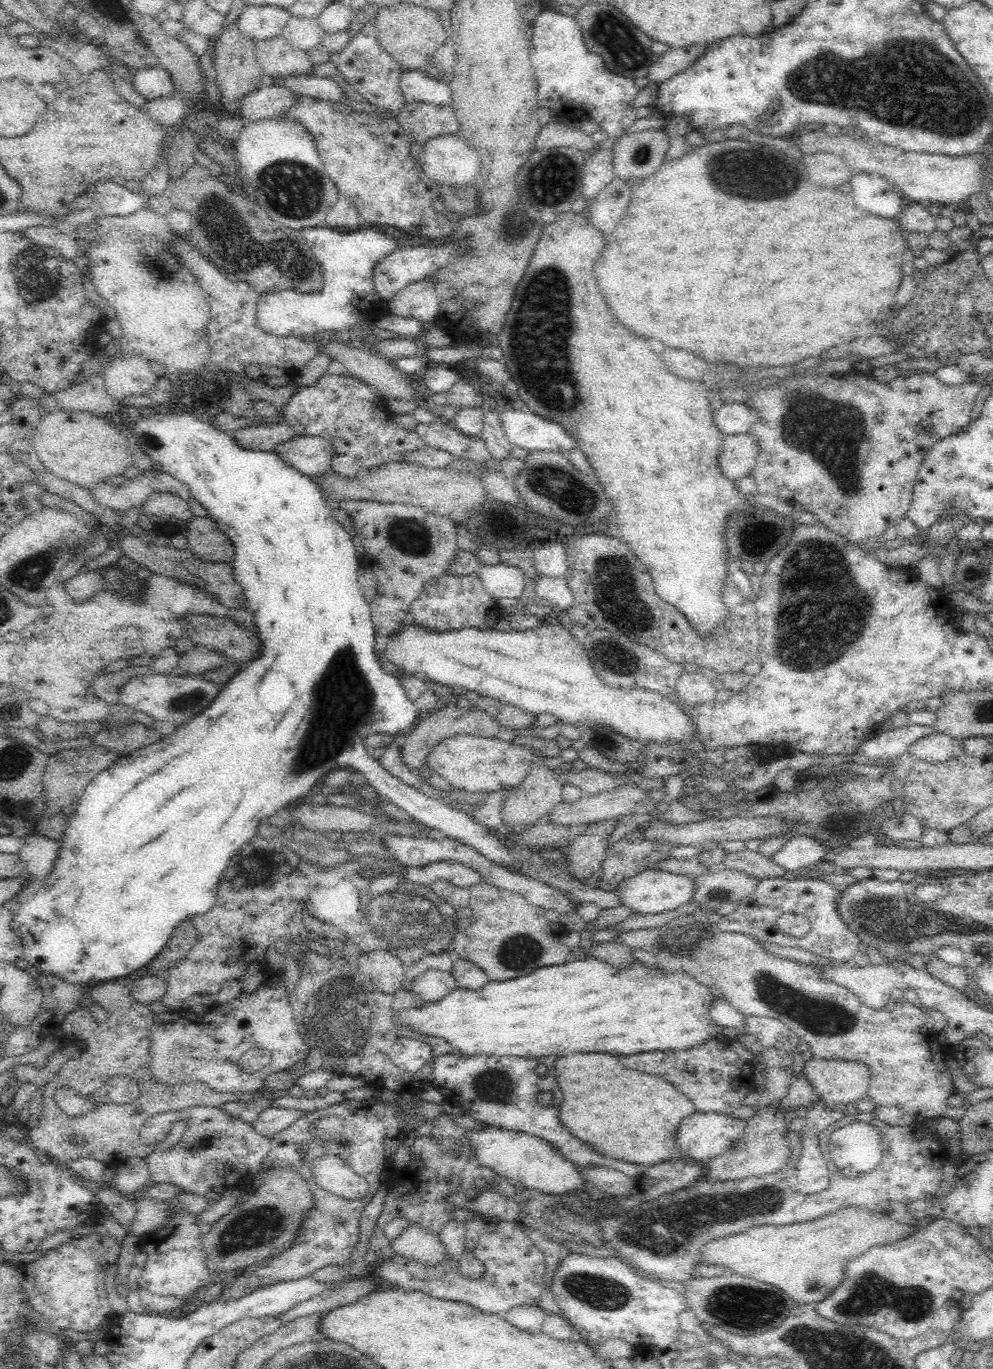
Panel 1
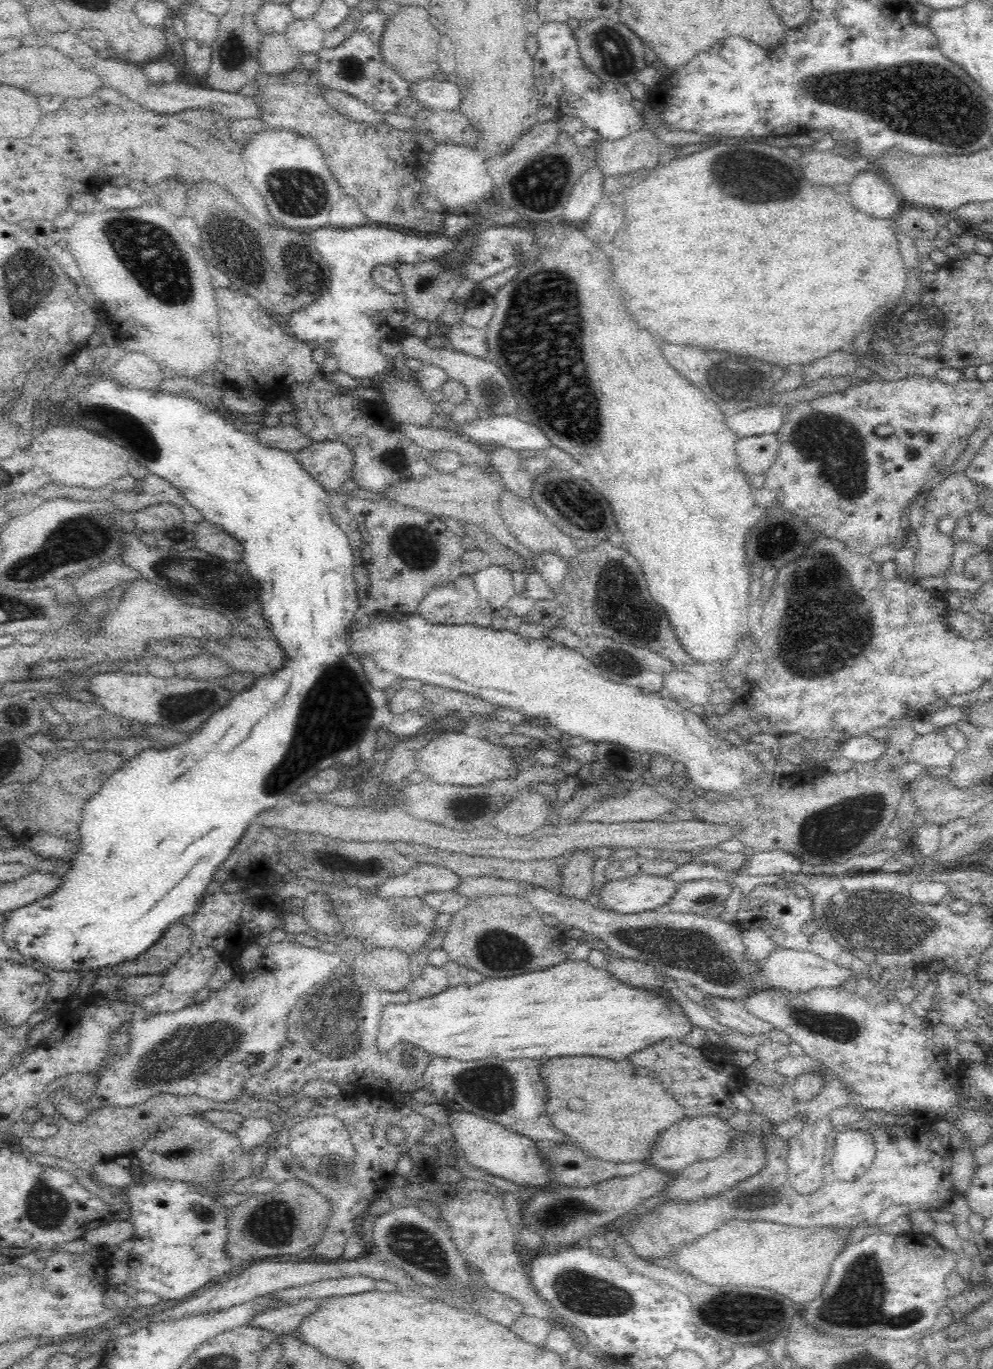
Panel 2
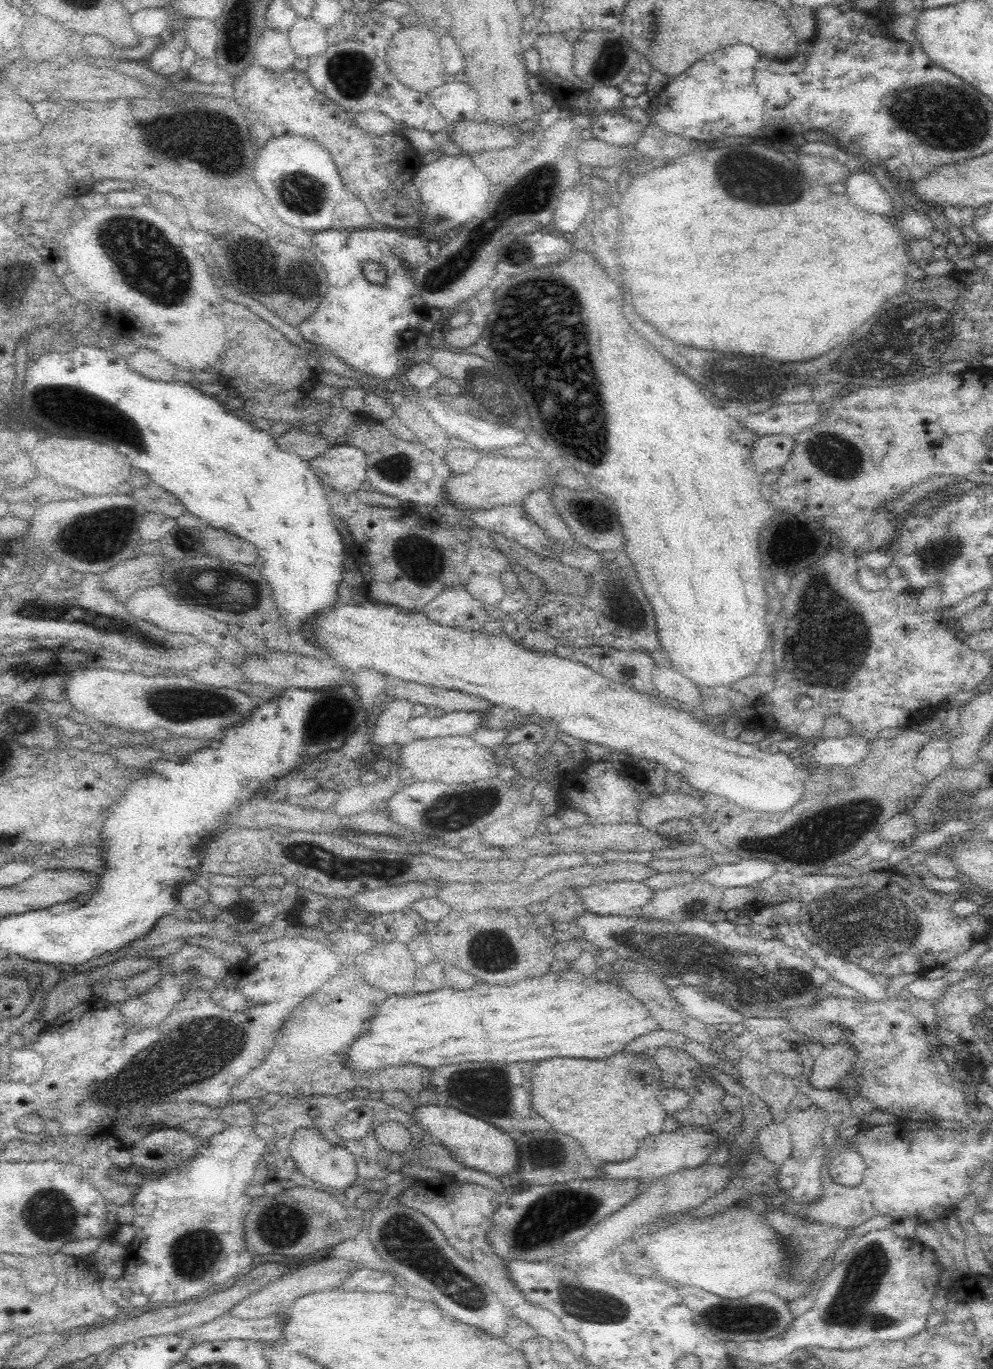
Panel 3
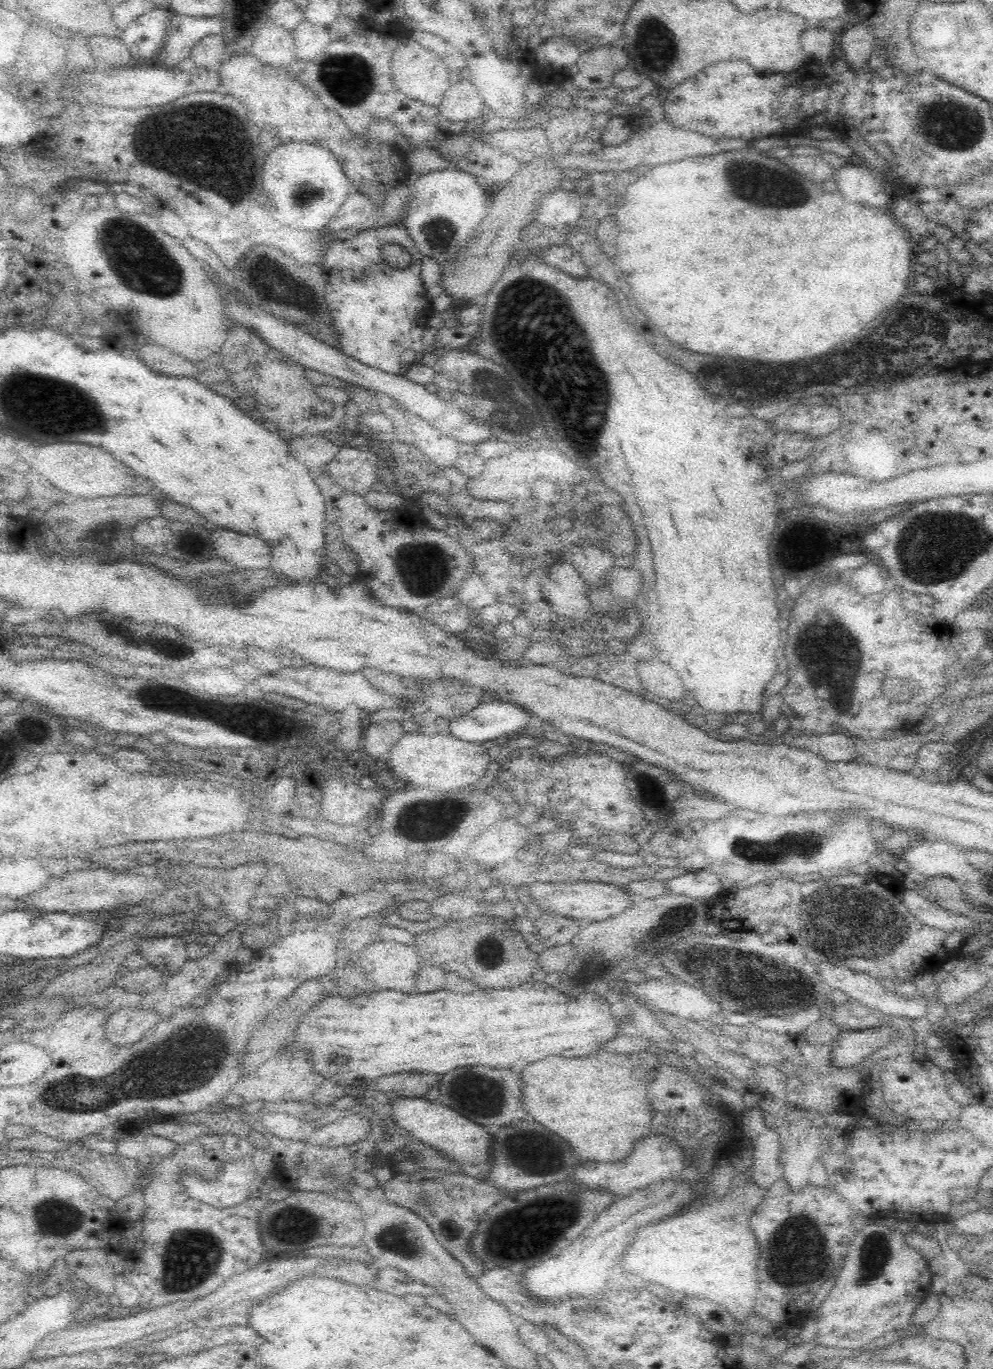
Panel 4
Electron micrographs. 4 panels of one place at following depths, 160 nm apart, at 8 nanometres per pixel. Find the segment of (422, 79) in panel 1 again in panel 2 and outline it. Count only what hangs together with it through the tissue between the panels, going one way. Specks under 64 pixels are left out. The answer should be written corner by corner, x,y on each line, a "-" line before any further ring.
454,78
444,82
421,80
411,83
410,88
412,96
426,108
452,112
460,108
461,90

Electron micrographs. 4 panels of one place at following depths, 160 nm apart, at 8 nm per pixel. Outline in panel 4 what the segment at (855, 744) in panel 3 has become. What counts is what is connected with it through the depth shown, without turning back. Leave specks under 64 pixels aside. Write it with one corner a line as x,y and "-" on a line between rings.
818,734
818,736
802,736
802,740
804,740
804,744
798,744
798,740
796,740
796,746
798,748
808,748
808,750
812,750
814,754
818,754
820,758
824,758
824,760
828,760
828,762
848,762
848,760
852,760
854,756
856,756
856,746
854,746
854,742
848,738
848,736
844,736
844,734

